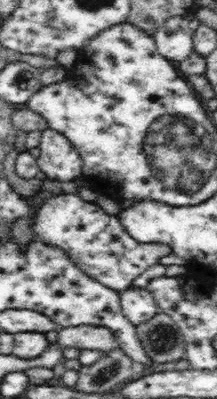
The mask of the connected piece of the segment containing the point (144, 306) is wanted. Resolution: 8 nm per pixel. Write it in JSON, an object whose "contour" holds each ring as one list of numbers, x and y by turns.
{"contour":[[129,288,119,293,123,314,135,326,150,321,156,313,160,313,160,306,153,295,144,289]]}

